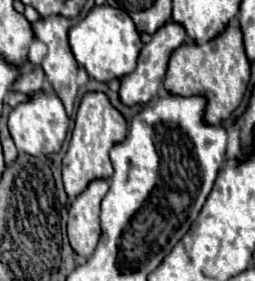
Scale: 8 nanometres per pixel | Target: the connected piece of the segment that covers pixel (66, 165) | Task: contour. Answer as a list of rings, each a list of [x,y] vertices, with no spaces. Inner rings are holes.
[[[86,93],[76,113],[72,137],[68,143],[68,151],[62,159],[62,181],[70,201],[74,201],[80,193],[86,191],[88,183],[94,179],[110,179],[112,177],[112,163],[110,163],[110,149],[122,143],[128,135],[128,125],[124,117],[110,105],[104,93]]]

